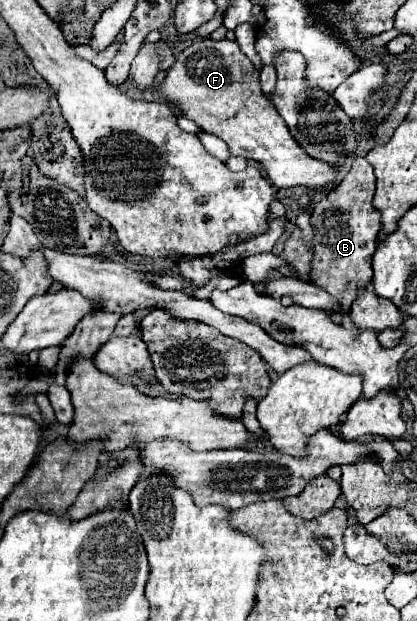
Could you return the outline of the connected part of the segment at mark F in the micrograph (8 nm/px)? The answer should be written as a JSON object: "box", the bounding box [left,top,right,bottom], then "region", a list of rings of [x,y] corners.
{"box":[159,39,339,193],"region":[[[193,39],[169,69],[159,91],[163,97],[179,105],[183,115],[193,119],[201,131],[223,139],[231,155],[259,161],[275,187],[305,187],[319,193],[335,185],[339,173],[337,167],[309,157],[305,149],[295,143],[273,103],[261,95],[257,69],[241,53],[237,41]]]}

